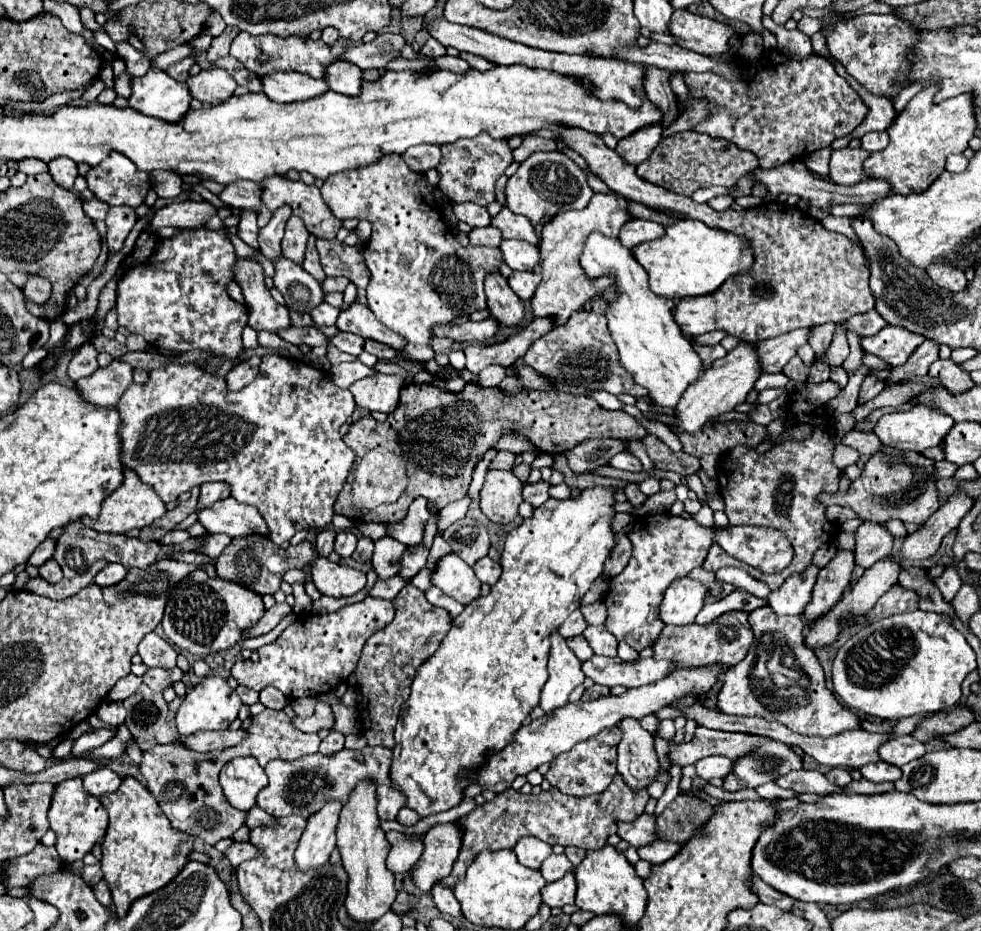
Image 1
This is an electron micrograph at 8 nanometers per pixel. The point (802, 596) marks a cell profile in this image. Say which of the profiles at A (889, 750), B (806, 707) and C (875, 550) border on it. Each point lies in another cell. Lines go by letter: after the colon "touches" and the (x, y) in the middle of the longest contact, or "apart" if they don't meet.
A: apart
B: touches (782, 615)
C: apart

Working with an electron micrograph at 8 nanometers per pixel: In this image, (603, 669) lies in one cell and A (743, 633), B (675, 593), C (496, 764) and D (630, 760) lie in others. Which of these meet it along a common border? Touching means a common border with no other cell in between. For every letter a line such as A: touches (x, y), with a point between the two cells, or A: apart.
A: touches (666, 660)
B: apart
C: touches (652, 682)
D: apart

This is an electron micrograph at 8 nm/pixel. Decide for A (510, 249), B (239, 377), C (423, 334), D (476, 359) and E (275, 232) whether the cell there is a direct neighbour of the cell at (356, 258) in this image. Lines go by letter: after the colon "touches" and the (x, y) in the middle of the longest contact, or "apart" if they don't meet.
A: apart
B: apart
C: touches (366, 266)
D: apart
E: apart

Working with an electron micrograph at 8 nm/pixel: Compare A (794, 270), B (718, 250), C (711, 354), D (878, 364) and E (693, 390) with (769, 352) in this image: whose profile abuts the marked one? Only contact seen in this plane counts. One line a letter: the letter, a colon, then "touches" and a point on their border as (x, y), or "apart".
A: touches (781, 334)
B: apart
C: apart
D: apart
E: touches (757, 357)

